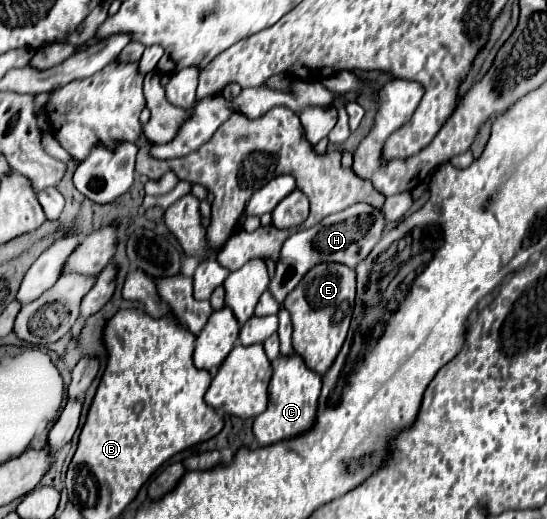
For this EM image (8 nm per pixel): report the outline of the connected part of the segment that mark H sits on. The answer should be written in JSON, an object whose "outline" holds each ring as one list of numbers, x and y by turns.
{"outline":[[355,204,343,212,327,216,315,228,311,226,307,230,291,234,283,242,283,248,281,248,283,252,279,252,279,262,275,266,275,274,267,288,269,294,279,304,283,304,287,294,299,284,299,278,303,278,303,274,307,274,307,270,311,270,311,266,317,266,319,262,337,262,337,264,355,268,371,252,371,248,379,242,379,238,385,234,383,232,385,226,387,224,381,210,375,210,369,204]]}

